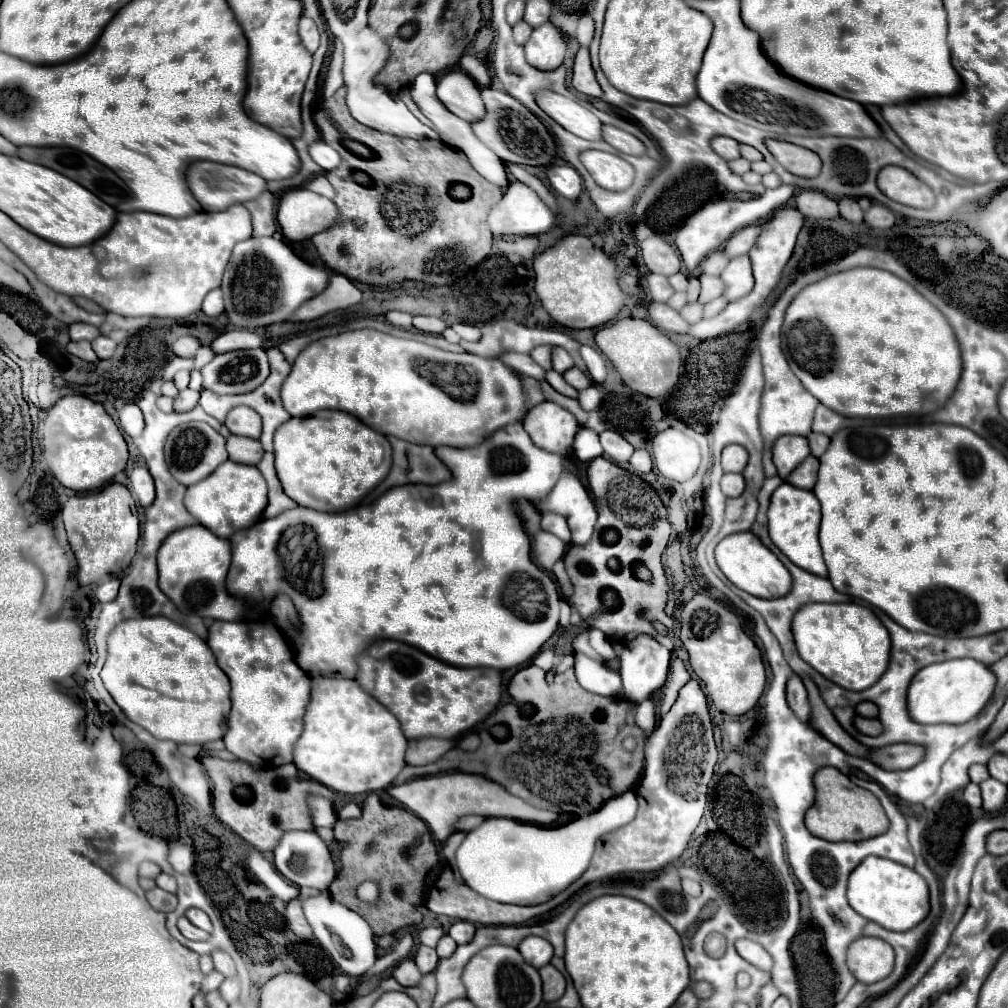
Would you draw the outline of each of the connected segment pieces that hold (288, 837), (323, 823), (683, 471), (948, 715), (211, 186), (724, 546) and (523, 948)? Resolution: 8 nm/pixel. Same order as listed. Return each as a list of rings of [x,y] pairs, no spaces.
[[[289,831],[275,849],[275,867],[299,887],[315,887],[325,891],[335,879],[335,865],[323,839],[315,831]]]
[[[309,797],[307,803],[311,809],[311,817],[313,817],[315,827],[333,827],[335,825],[337,815],[335,815],[329,801],[325,801],[323,797]]]
[[[665,429],[653,437],[653,463],[671,481],[689,481],[701,463],[699,445],[677,429]]]
[[[951,659],[923,667],[911,681],[907,691],[909,715],[917,723],[951,723],[961,725],[981,713],[991,701],[997,687],[995,673],[973,659]]]
[[[195,161],[187,167],[185,171],[185,179],[189,185],[189,191],[193,193],[193,197],[197,199],[197,203],[201,205],[203,211],[225,211],[227,207],[235,205],[235,203],[245,203],[251,199],[257,199],[263,191],[265,191],[265,179],[261,179],[259,175],[253,175],[245,169],[239,167],[231,167],[231,165],[219,165],[219,163],[211,163],[211,161]]]
[[[751,531],[747,533],[733,533],[725,537],[715,547],[715,559],[723,575],[741,591],[747,591],[755,597],[781,597],[781,593],[789,593],[789,571],[785,565],[777,559],[775,553],[771,553]]]
[[[533,935],[525,937],[519,945],[519,951],[525,957],[525,961],[529,965],[535,965],[537,969],[545,967],[553,959],[553,945],[543,937],[533,937]]]

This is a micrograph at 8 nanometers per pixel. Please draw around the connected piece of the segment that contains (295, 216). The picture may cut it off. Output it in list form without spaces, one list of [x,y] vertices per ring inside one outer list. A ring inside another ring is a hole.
[[[299,187],[289,189],[279,199],[277,221],[289,241],[299,241],[311,239],[313,235],[337,225],[341,215],[331,199]]]

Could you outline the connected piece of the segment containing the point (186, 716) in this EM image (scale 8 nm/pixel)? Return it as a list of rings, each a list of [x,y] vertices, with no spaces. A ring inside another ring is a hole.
[[[143,617],[127,619],[113,629],[109,635],[109,655],[101,671],[105,689],[111,693],[121,711],[129,721],[141,725],[157,739],[167,739],[173,743],[205,745],[223,739],[227,729],[227,717],[231,709],[229,701],[229,679],[215,663],[215,657],[207,643],[165,617]]]

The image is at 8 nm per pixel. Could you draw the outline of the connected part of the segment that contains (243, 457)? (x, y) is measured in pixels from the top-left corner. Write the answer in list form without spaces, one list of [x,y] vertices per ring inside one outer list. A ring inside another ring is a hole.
[[[231,435],[227,439],[227,451],[229,451],[229,459],[245,465],[257,465],[265,453],[257,439],[239,437],[239,435]]]

